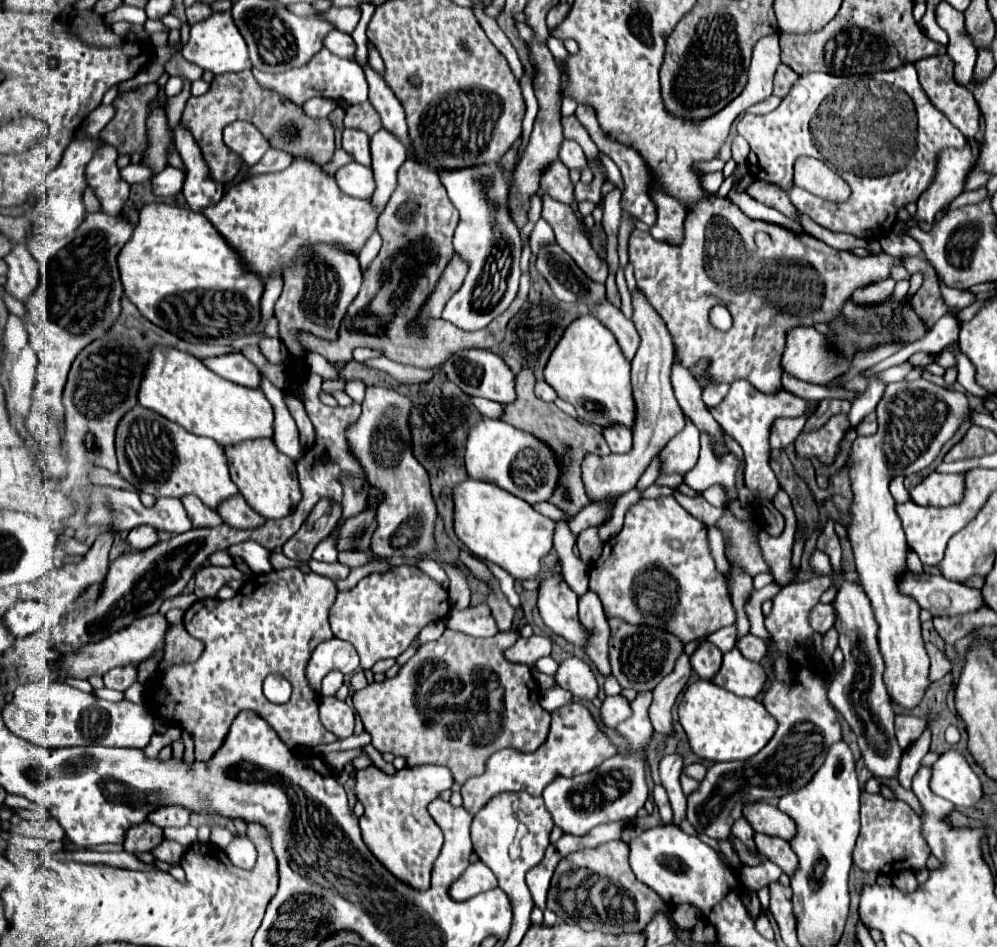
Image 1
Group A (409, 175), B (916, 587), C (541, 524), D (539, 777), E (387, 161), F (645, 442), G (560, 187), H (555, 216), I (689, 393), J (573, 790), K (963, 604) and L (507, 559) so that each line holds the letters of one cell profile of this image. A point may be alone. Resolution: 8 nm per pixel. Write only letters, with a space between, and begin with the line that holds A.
A
B K
C L
D
E
F
G
H
I
J

